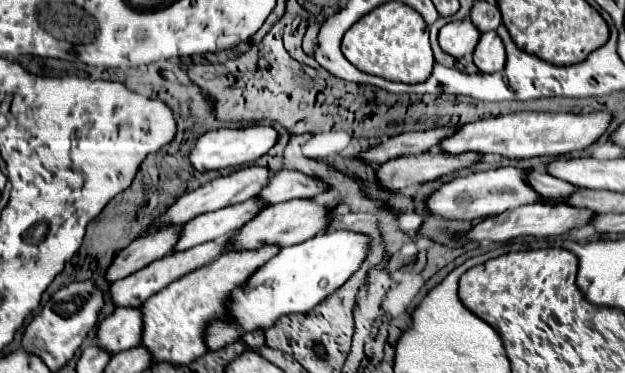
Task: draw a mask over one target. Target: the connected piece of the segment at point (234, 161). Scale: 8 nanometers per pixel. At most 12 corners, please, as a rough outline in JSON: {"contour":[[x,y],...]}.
{"contour":[[270,126],[202,134],[188,154],[198,172],[258,160],[276,144]]}

